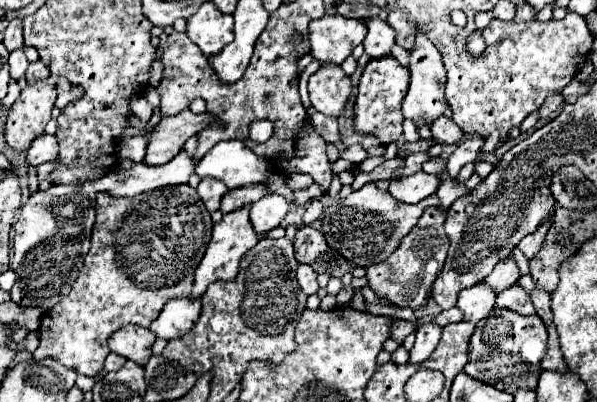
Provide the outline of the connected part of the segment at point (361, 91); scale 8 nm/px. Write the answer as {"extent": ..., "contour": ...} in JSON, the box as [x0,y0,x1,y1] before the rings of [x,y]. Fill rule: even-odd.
{"extent":[354,56,408,146],"contour":[[[392,56],[370,60],[358,84],[358,94],[354,104],[354,130],[374,136],[384,146],[396,142],[402,136],[404,118],[400,106],[402,106],[402,98],[406,96],[406,86],[408,86],[408,70],[400,66]]]}

